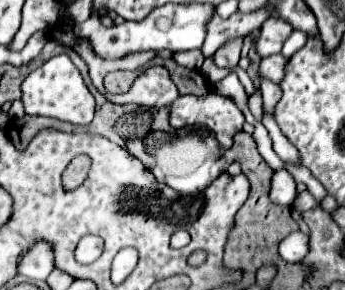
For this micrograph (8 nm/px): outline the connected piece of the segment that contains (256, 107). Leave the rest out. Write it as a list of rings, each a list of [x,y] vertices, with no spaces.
[[[257,89],[258,91],[256,91],[253,96],[250,96],[248,99],[248,107],[250,109],[250,111],[252,112],[253,116],[259,121],[261,122],[262,120],[262,114],[263,114],[263,110],[262,110],[262,96],[261,96],[261,92],[259,89]]]

